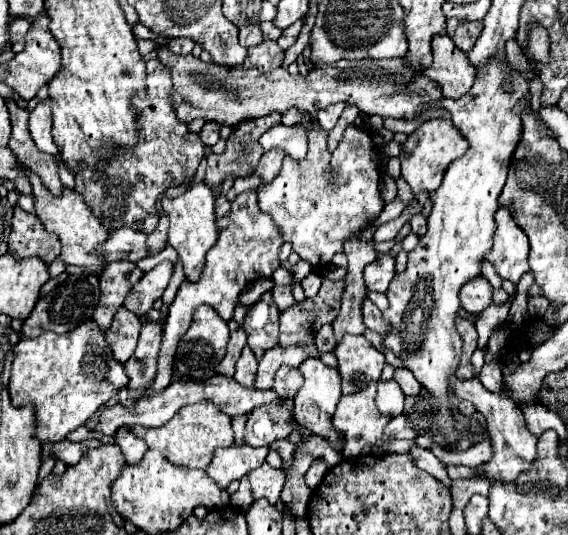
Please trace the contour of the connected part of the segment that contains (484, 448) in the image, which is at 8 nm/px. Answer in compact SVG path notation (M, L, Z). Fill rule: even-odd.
M489 439L477 442L465 451L448 452L439 444L433 442L429 448L435 456L446 466L464 465L476 468L488 462L492 457L492 446Z

